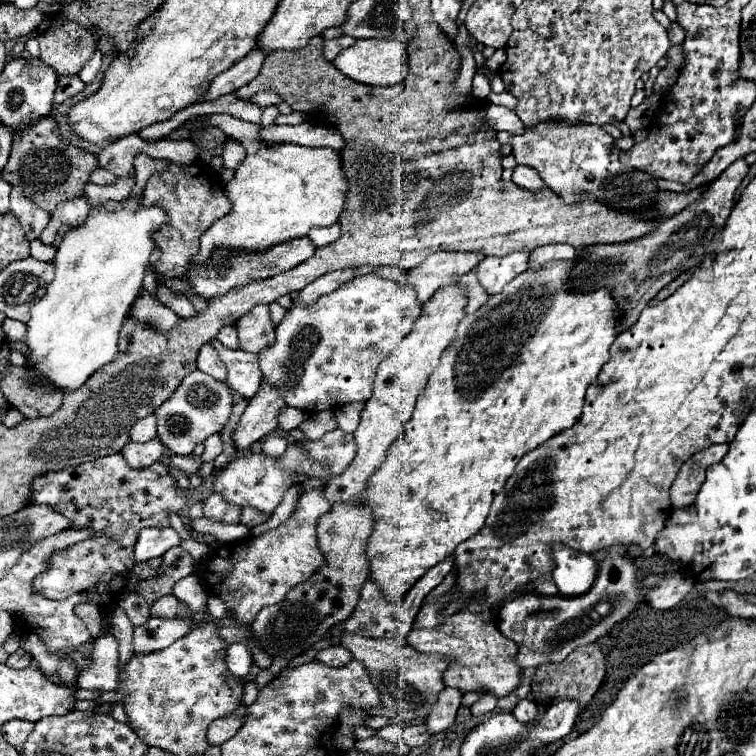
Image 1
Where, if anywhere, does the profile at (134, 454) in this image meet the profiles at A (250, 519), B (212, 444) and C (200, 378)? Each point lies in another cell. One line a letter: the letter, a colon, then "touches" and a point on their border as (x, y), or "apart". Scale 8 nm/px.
A: apart
B: apart
C: touches (162, 442)

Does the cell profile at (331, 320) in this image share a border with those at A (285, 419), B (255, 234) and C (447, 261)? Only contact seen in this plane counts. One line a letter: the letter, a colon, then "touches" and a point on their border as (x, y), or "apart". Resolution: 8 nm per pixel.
A: touches (297, 408)
B: apart
C: touches (413, 290)

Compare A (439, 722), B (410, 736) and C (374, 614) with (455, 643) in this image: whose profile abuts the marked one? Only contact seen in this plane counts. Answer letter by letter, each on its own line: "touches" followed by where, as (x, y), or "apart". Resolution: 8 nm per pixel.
A: touches (455, 688)
B: apart
C: touches (415, 619)

